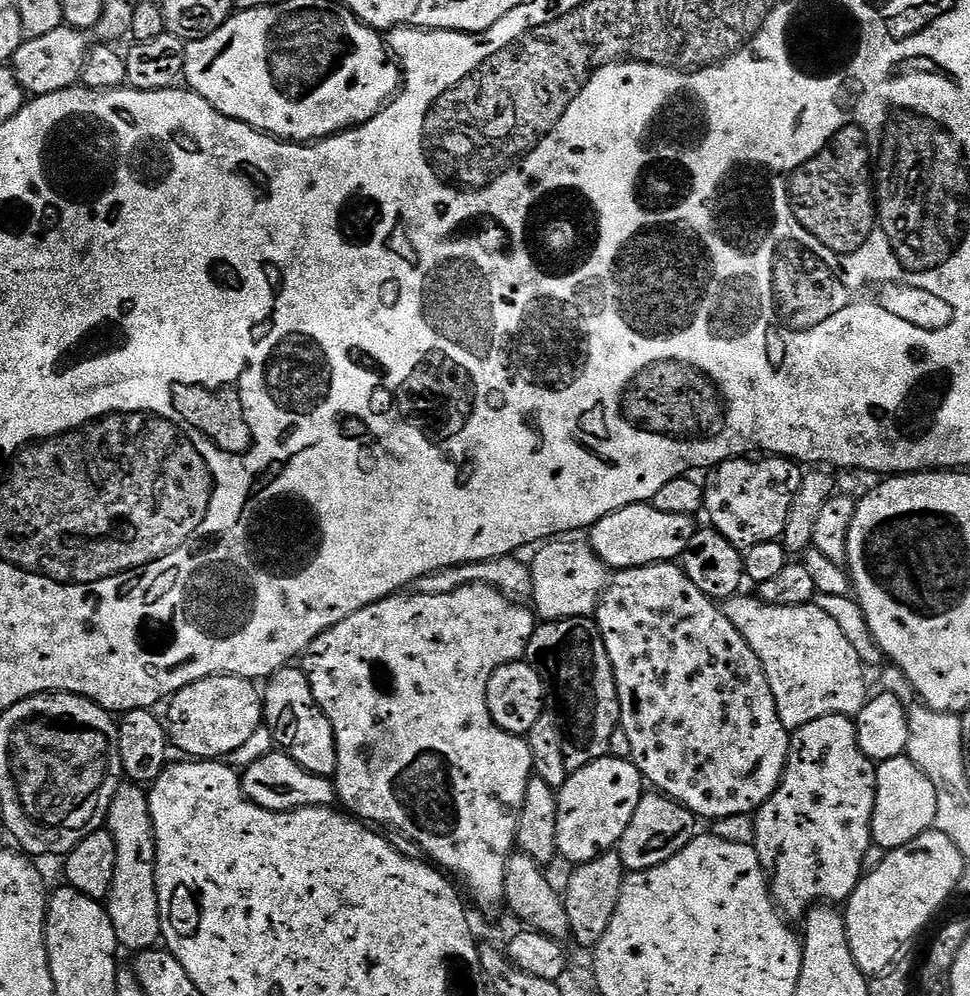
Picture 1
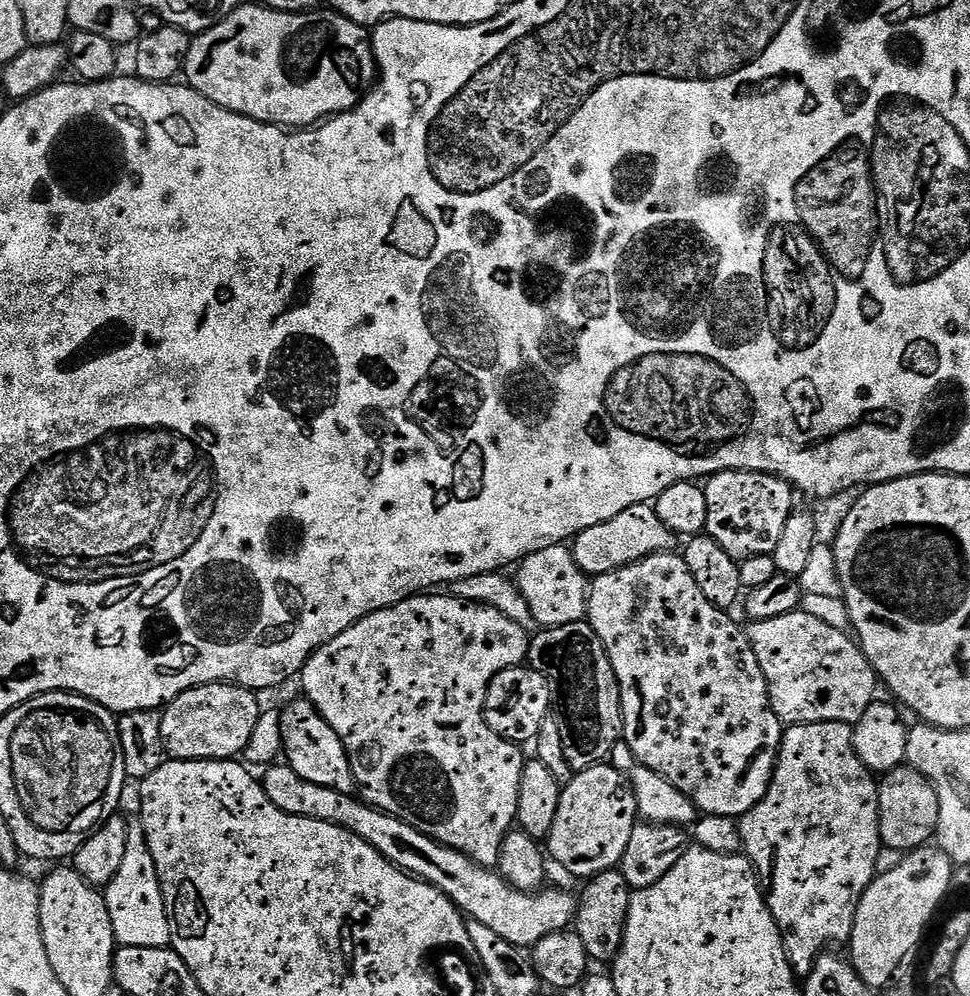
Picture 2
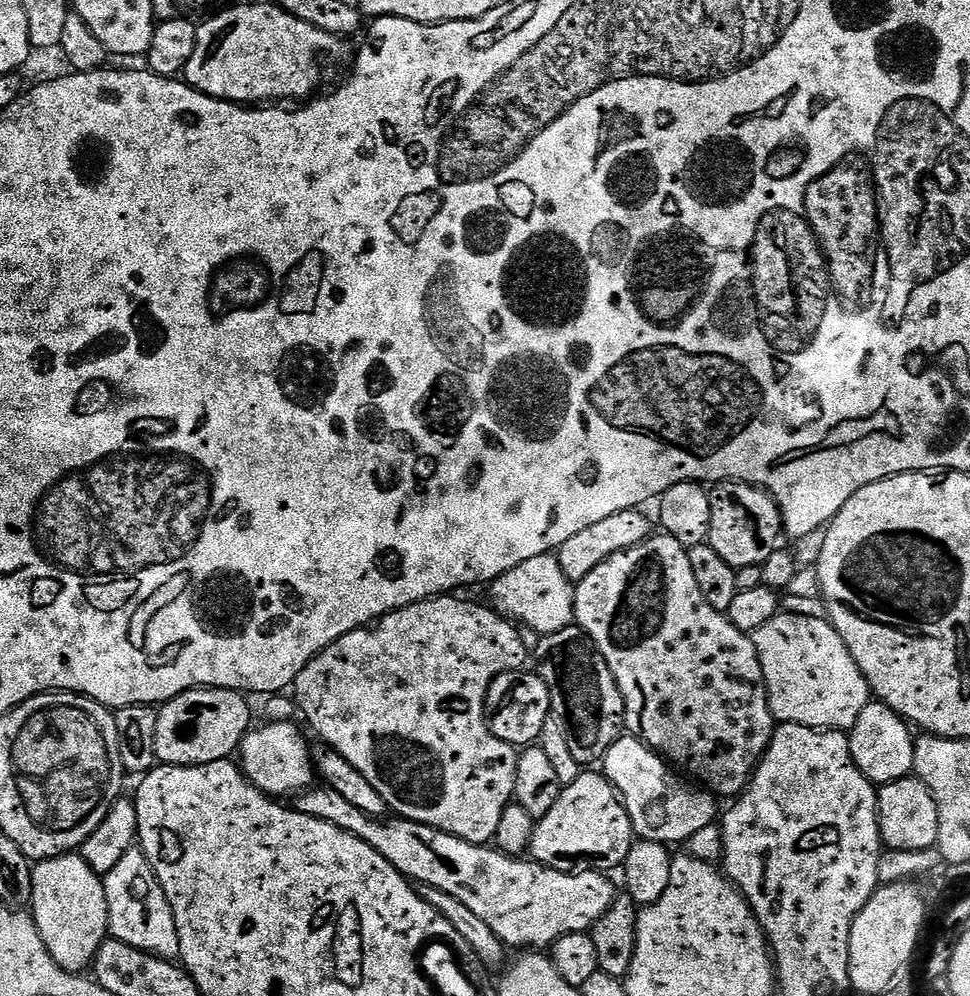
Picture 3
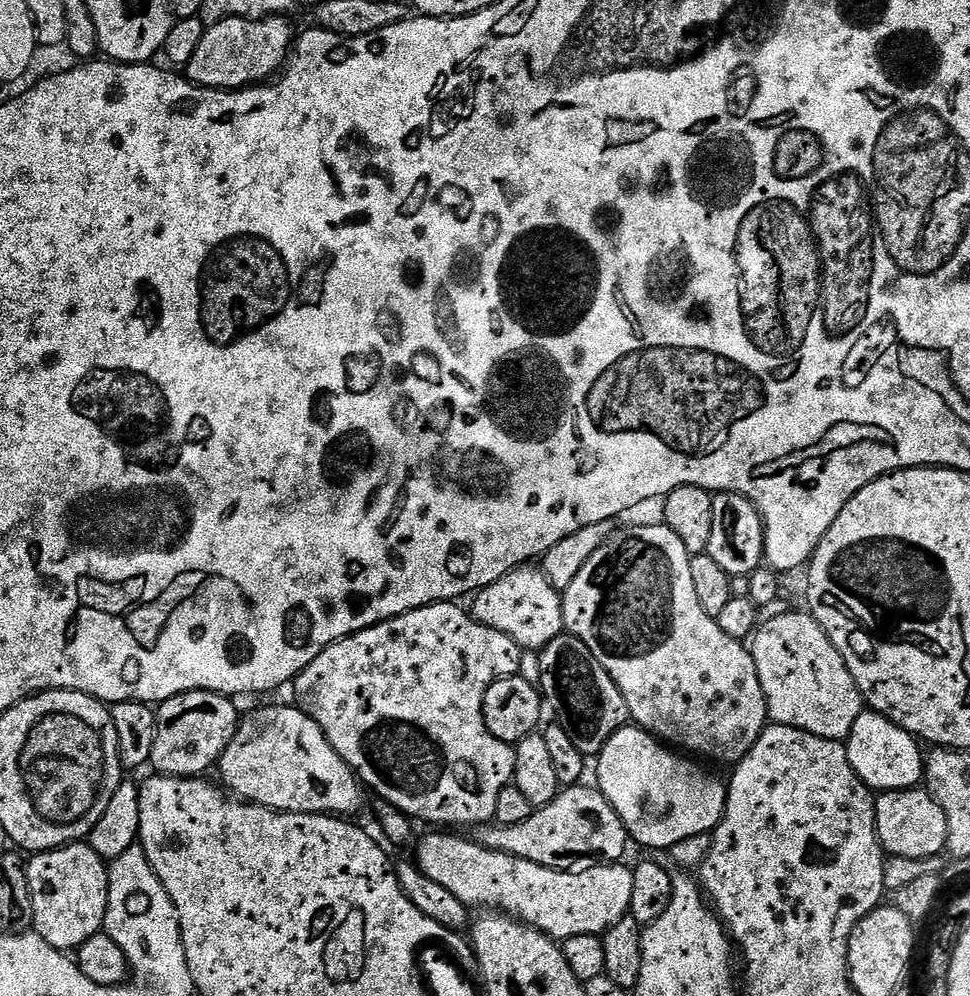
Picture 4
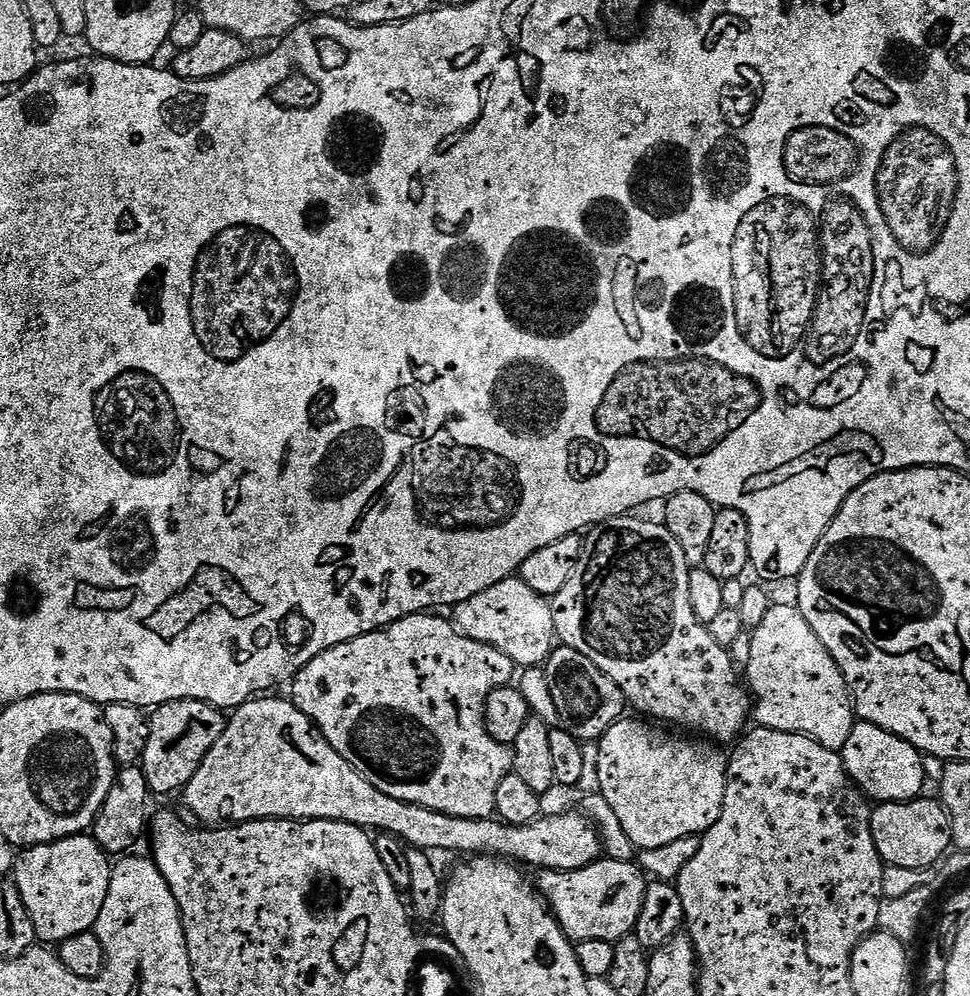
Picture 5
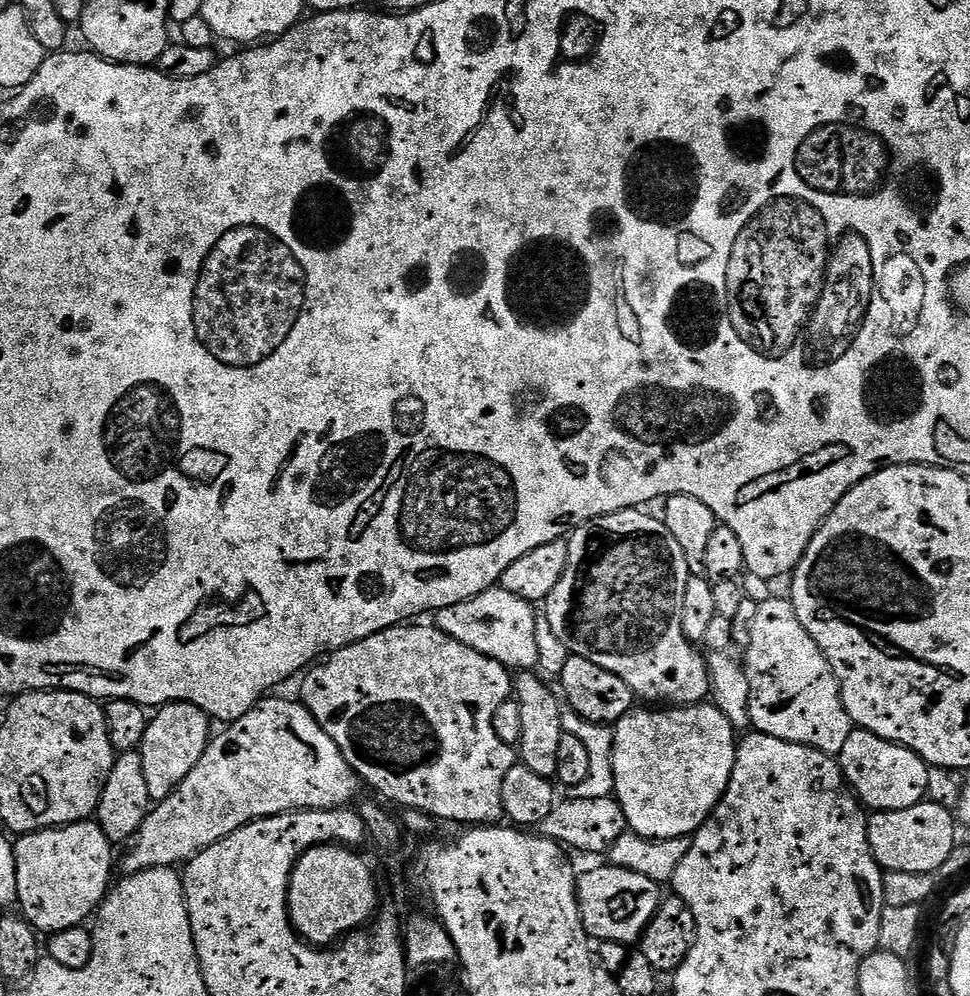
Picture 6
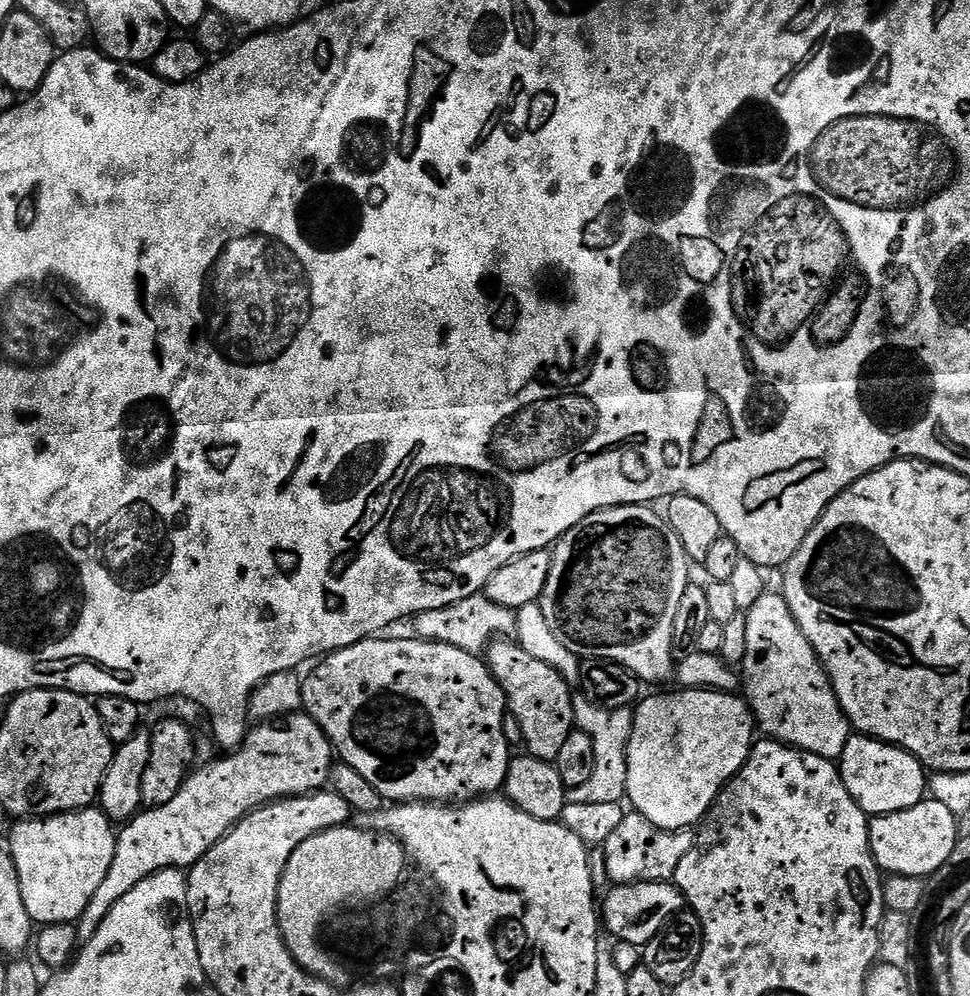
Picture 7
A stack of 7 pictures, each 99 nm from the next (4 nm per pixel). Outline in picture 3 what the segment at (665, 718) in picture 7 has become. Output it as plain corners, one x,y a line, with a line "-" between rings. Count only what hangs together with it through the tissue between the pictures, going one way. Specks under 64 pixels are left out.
631,734
621,735
614,746
606,750
602,761
602,775
616,788
620,801
628,812
633,833
641,840
675,846
683,840
684,843
691,841
698,830
717,823
717,797
703,787
681,778
664,757

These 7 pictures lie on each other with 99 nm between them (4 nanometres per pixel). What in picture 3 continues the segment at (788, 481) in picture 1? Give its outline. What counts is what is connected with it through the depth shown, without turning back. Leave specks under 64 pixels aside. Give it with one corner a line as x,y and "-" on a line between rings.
726,480
711,489
710,534
706,542
718,550
718,554
729,566
739,569
765,564
781,543
780,536
782,537
780,508
766,489
741,480

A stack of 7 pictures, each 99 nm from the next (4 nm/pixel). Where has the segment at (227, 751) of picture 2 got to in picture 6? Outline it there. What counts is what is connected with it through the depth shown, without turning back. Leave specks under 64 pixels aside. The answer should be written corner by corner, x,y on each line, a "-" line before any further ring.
178,703
166,704
155,709
138,749
142,758
142,774
146,774
146,786
150,789
150,798
153,802
159,802
168,797
183,782
186,774
190,774
190,770
198,766
198,758
202,758
202,754
208,749
208,742
213,735
213,721
198,706

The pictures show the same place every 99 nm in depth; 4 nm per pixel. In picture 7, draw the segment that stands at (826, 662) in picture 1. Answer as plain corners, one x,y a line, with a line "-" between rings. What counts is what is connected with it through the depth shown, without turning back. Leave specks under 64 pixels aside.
764,592
762,598
754,602
754,606
747,608
746,613
746,654
742,663
742,688
759,731
761,728
765,737
801,748
803,752
818,754
833,762
839,761
850,735
848,718
840,710
836,691
828,681
824,665
816,656
810,641
802,634
794,614
790,614
790,606
784,601
783,595

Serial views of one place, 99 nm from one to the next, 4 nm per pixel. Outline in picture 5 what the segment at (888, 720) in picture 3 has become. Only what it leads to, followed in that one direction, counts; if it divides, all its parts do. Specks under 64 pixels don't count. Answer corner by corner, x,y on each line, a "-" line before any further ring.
858,722
846,738
842,753
848,776
869,801
893,804
903,800
914,800
924,788
925,757
910,742
890,734
873,724

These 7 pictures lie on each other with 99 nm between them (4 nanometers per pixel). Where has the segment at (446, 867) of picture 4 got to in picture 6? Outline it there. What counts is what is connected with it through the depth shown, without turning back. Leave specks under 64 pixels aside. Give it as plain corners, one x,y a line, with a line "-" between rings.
603,867
581,871
576,881
576,901
584,930
596,942
609,940
635,945
658,910
662,899
661,885
650,878
642,878
642,874
634,874
634,870

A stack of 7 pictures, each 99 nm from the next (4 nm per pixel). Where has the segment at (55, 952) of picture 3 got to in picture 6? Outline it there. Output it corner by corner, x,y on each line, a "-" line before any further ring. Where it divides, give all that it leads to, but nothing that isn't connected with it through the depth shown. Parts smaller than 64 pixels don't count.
87,819
81,820
78,824
66,824
63,828
47,828
44,832
30,832
21,835
15,841
15,845
18,908
24,919
36,929
37,933
51,934
81,927
85,923
84,919
88,915
91,917
105,903
104,895
110,892
110,885
113,883
114,845
108,841
99,824

